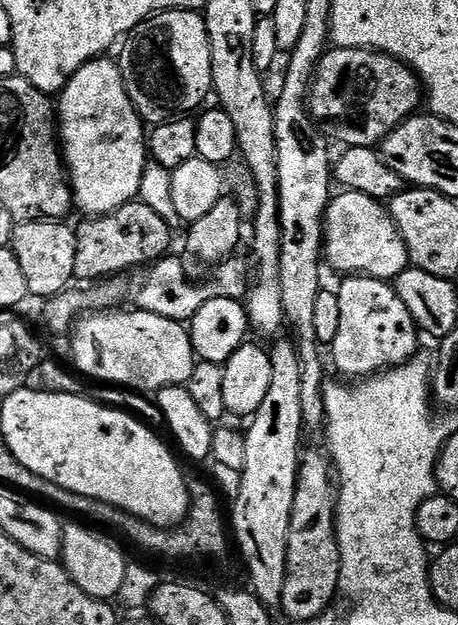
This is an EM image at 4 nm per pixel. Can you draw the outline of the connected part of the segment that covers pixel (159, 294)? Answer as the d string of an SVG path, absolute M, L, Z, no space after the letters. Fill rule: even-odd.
M165 256L153 262L151 266L143 271L144 279L136 286L136 291L131 291L131 305L138 310L154 312L154 316L166 316L166 320L175 322L191 323L192 317L206 304L215 298L243 299L250 289L250 266L240 259L240 256L227 258L215 267L216 270L205 282L196 283L188 275L184 262L180 258Z

